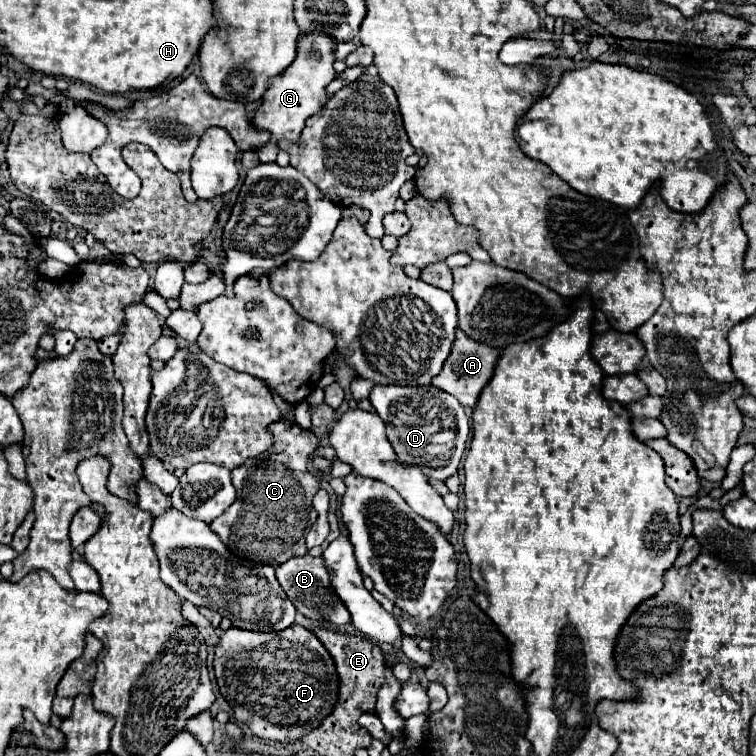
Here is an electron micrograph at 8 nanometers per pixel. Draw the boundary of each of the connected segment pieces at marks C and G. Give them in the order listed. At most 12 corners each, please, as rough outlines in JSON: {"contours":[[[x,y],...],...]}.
{"contours":[[[293,421],[231,477],[237,501],[211,521],[227,549],[277,567],[321,555],[305,535],[313,497],[337,495],[307,471],[317,437]],[[299,33],[295,61],[275,77],[253,123],[273,135],[257,151],[275,161],[321,111],[337,41]]]}

